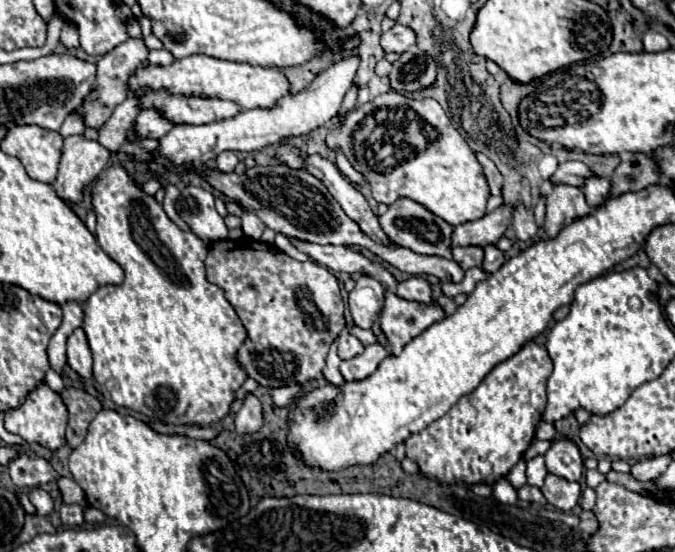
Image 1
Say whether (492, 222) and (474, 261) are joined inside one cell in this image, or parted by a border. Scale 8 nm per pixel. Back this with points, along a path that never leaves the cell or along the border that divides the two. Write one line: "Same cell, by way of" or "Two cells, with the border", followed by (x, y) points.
Two cells, with the border (452, 250), (455, 247), (468, 246), (477, 246), (484, 248)

